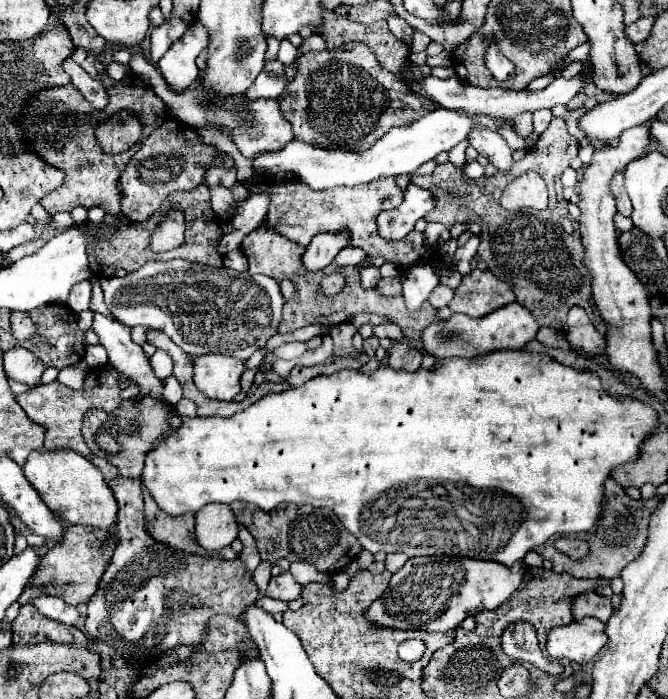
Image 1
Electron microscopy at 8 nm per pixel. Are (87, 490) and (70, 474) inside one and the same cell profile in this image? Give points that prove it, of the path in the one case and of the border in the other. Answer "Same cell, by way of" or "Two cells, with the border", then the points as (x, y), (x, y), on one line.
Same cell, by way of (81, 479)

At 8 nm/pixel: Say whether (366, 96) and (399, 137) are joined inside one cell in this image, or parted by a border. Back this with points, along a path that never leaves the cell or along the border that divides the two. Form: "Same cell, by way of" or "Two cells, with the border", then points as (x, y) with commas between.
Two cells, with the border (300, 140), (319, 148), (364, 152), (371, 148), (377, 140), (385, 136), (391, 128), (408, 126), (425, 114), (435, 110), (437, 106)

